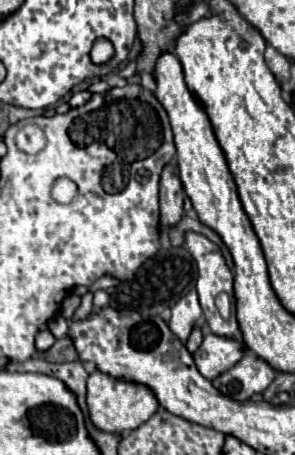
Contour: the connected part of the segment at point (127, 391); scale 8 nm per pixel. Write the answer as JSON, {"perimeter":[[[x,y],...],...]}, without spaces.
{"perimeter":[[[94,371],[88,375],[86,389],[88,389],[86,391],[86,405],[90,411],[90,419],[92,419],[94,427],[98,427],[100,431],[106,431],[106,433],[132,431],[138,425],[146,423],[156,413],[156,409],[160,407],[156,397],[144,385],[126,383],[126,381],[114,379],[106,373],[100,373],[100,371]]]}

